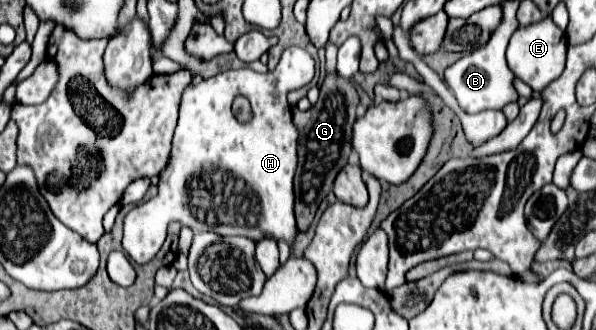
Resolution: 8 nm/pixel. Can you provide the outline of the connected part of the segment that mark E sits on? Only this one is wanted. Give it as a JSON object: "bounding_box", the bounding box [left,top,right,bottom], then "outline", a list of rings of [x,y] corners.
{"bounding_box":[506,17,568,91],"outline":[[[546,17],[544,21],[536,25],[520,27],[512,35],[508,43],[508,51],[506,51],[506,61],[518,79],[528,83],[534,91],[542,91],[546,85],[550,85],[556,77],[562,75],[564,63],[566,63],[566,49],[568,49],[568,41],[566,41],[564,31],[560,31],[552,23],[552,19]]]}

